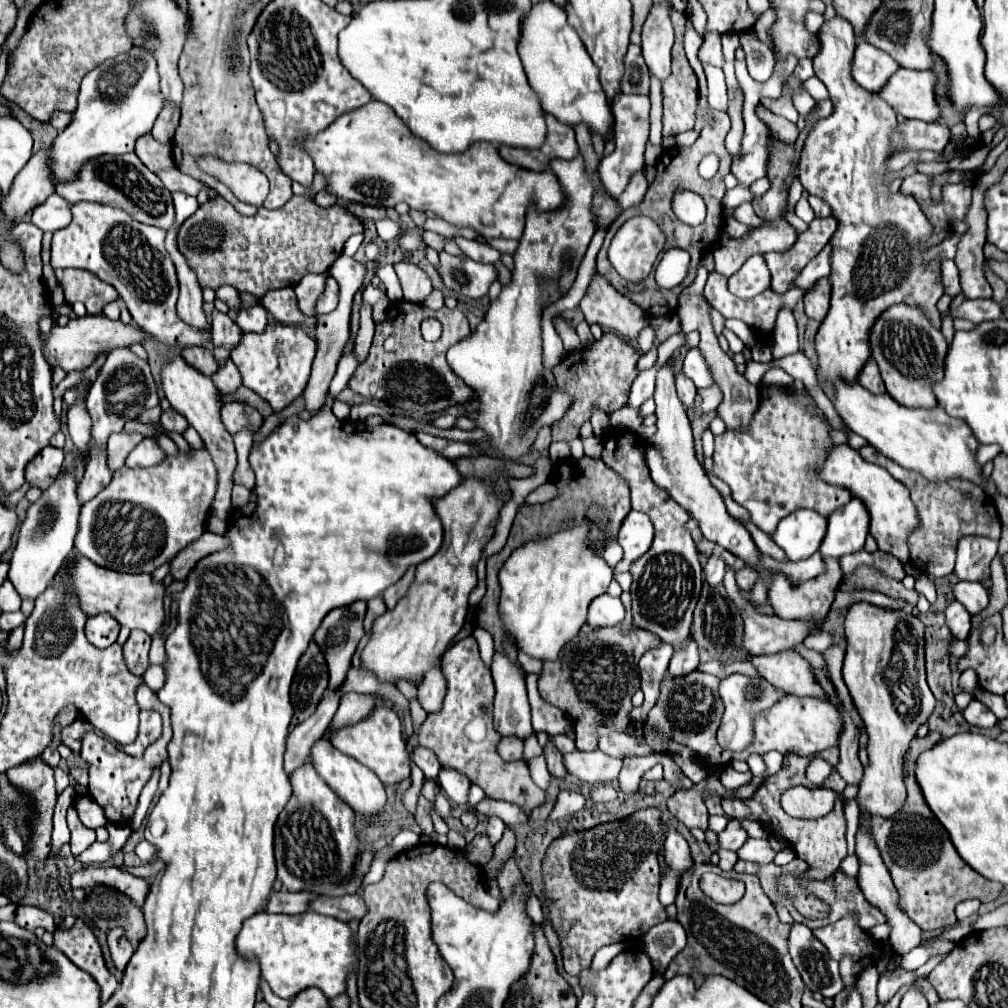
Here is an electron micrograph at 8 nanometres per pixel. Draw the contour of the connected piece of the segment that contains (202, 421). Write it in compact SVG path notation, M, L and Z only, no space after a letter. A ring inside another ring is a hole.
M174 355L174 359L166 361L162 365L162 389L166 399L170 401L170 405L182 413L188 419L188 425L194 427L202 441L206 443L208 451L214 457L214 463L218 467L218 491L216 491L216 499L212 505L212 514L227 521L232 512L231 494L232 494L232 475L236 469L236 451L234 451L234 443L232 443L232 435L226 431L226 427L222 427L220 421L220 395L218 389L214 387L214 383L210 381L210 377L202 375L200 371L196 371L190 363L186 363L182 359L182 355Z

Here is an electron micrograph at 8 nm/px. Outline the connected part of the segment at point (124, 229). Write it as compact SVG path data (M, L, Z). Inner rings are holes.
M98 203L72 205L72 223L52 237L52 267L78 267L92 271L102 281L116 287L126 303L134 323L158 337L168 347L206 345L210 347L210 335L182 323L176 313L178 281L172 259L164 249L164 229L134 223L134 219L122 209L108 209Z

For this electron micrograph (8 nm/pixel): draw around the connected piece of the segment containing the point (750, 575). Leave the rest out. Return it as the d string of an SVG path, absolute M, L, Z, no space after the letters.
M744 565L742 569L736 569L736 583L738 583L740 591L748 593L756 583L756 573L748 565Z

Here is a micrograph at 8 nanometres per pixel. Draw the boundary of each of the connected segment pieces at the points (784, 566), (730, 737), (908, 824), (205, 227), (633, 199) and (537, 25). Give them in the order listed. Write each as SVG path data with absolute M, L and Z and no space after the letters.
M814 553L812 557L808 557L806 561L798 561L798 563L778 563L774 559L770 559L768 555L764 555L762 559L766 565L770 565L770 569L780 569L784 571L786 575L790 575L794 581L804 581L804 579L812 579L820 573L824 573L824 561L820 559L818 553Z
M736 673L736 675L730 675L730 677L722 679L720 697L726 705L726 711L724 711L720 729L718 729L718 745L726 751L744 751L744 749L748 749L752 739L754 739L754 717L760 711L770 709L784 695L786 695L784 691L778 691L764 677L746 677L746 675Z
M930 731L926 737L914 737L910 743L910 749L904 757L904 783L908 789L906 803L902 811L898 811L894 817L884 821L882 817L874 817L866 821L866 827L876 843L876 847L882 853L882 859L892 875L892 881L900 893L900 905L902 909L914 919L924 931L934 929L946 929L956 925L954 907L966 899L980 899L982 903L994 901L1002 885L988 881L986 877L978 875L974 869L968 867L968 863L962 861L962 857L956 853L946 829L940 825L940 821L932 815L932 811L926 807L922 791L914 777L914 765L916 757L940 741L938 731Z
M214 197L208 203L200 205L198 211L186 219L186 223L178 231L178 247L186 255L190 267L194 267L198 281L202 287L218 289L220 285L232 285L238 291L254 293L262 297L264 291L294 287L306 273L324 273L330 269L334 259L342 255L342 247L346 239L354 233L362 233L362 223L350 215L344 207L334 205L330 209L322 209L304 197L292 197L284 207L268 211L264 207L258 209L252 217L242 217L234 205L230 205L224 197Z
M638 171L632 179L630 179L630 187L626 187L626 191L616 199L620 209L626 211L638 203L642 203L644 195L646 195L646 189L648 189L648 183L646 183L646 177L642 171Z
M540 1L522 19L522 35L518 53L524 63L528 83L536 91L546 113L558 117L562 123L588 123L590 131L600 135L612 133L612 111L606 95L598 83L598 67L592 63L582 39L570 27L566 11L550 1Z

